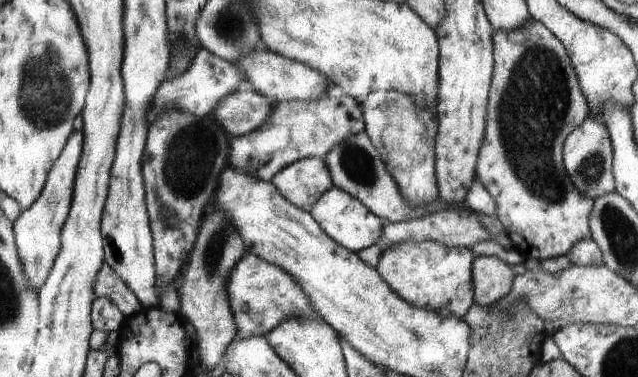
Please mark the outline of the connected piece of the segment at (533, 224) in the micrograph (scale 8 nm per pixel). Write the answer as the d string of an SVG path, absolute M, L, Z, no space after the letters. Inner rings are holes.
M527 18L527 21L523 22L522 25L523 26L516 27L511 31L494 29L492 35L494 72L488 95L488 104L486 105L486 130L475 171L476 177L483 184L483 187L491 194L491 197L493 197L497 204L498 218L511 240L512 249L523 254L526 259L544 260L545 258L565 255L572 248L572 245L576 244L578 241L592 239L589 227L589 216L593 209L593 201L587 199L587 196L584 196L580 191L576 190L576 187L568 178L562 162L562 147L564 146L564 141L575 128L578 128L584 122L584 119L588 118L589 108L582 94L569 52L565 45L563 45L563 42L557 39L547 27L536 19Z

